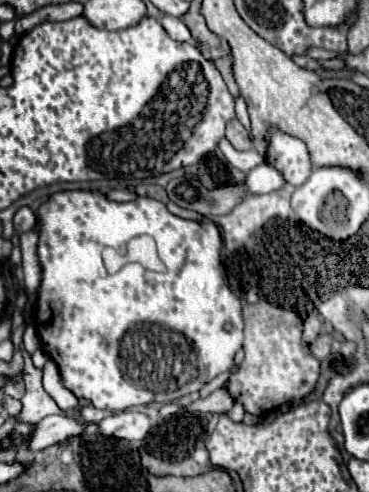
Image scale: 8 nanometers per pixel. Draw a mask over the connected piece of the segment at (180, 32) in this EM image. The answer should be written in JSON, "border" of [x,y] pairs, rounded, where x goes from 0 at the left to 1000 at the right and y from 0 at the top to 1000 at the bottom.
{"border":[[[442,33],[436,37],[436,49],[442,49],[447,65],[469,81],[480,81],[480,85],[518,85],[518,65],[512,65],[512,57],[491,41],[480,41],[469,33]]]}

